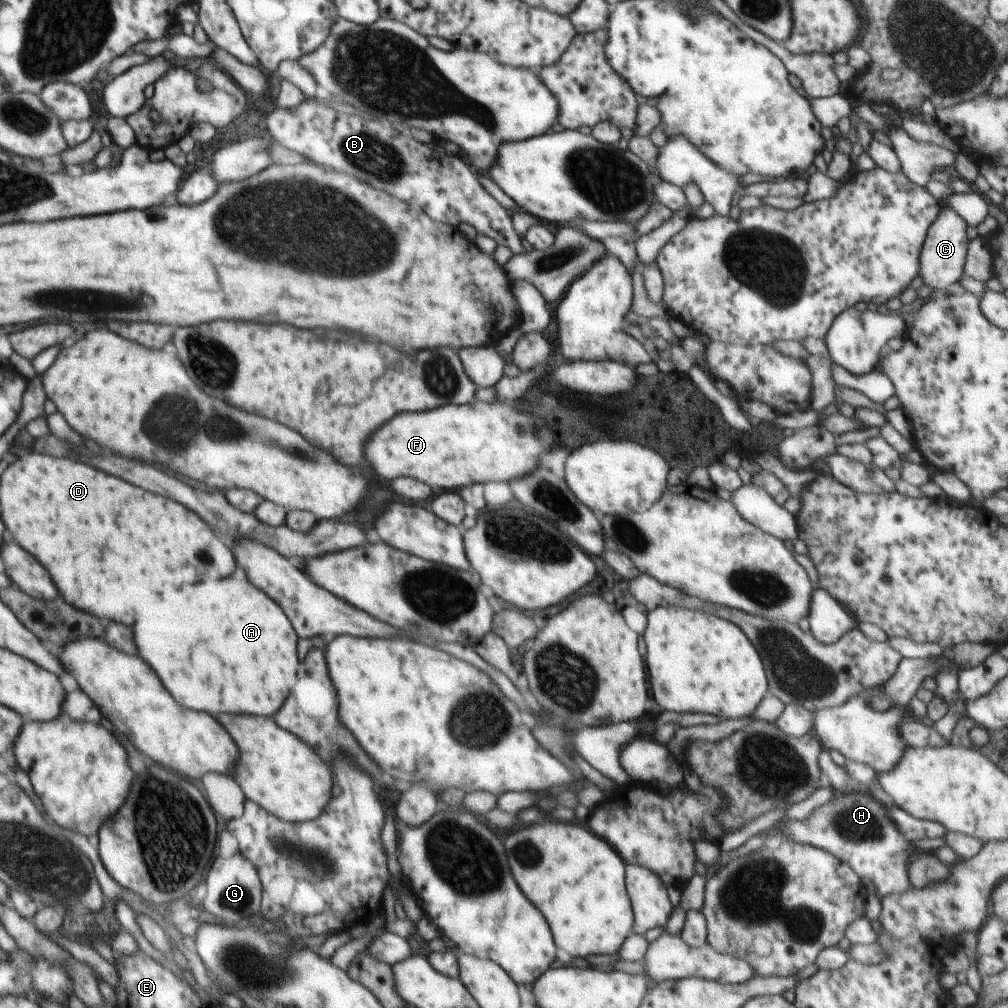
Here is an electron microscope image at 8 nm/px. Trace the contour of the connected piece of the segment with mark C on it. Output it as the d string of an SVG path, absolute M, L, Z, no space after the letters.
M943 203L936 220L928 229L923 249L920 253L919 274L923 284L930 286L939 294L946 292L946 288L958 282L965 267L967 250L969 247L968 224L956 211Z

